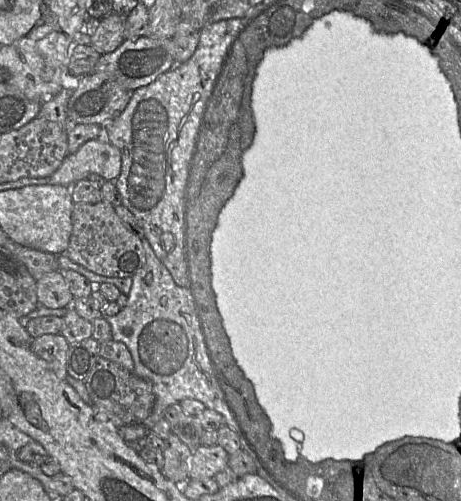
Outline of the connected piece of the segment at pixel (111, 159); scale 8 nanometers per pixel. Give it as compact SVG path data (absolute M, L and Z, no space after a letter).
M89 140L72 154L68 154L59 168L49 177L49 184L71 187L74 183L87 179L89 174L98 174L106 181L115 182L121 172L121 153L107 141Z

